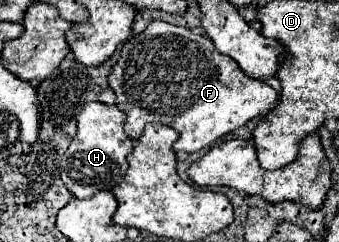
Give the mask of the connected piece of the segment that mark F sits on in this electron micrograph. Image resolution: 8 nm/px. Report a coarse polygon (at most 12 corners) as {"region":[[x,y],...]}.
{"region":[[152,21],[108,77],[124,131],[194,153],[278,105],[190,29]]}

